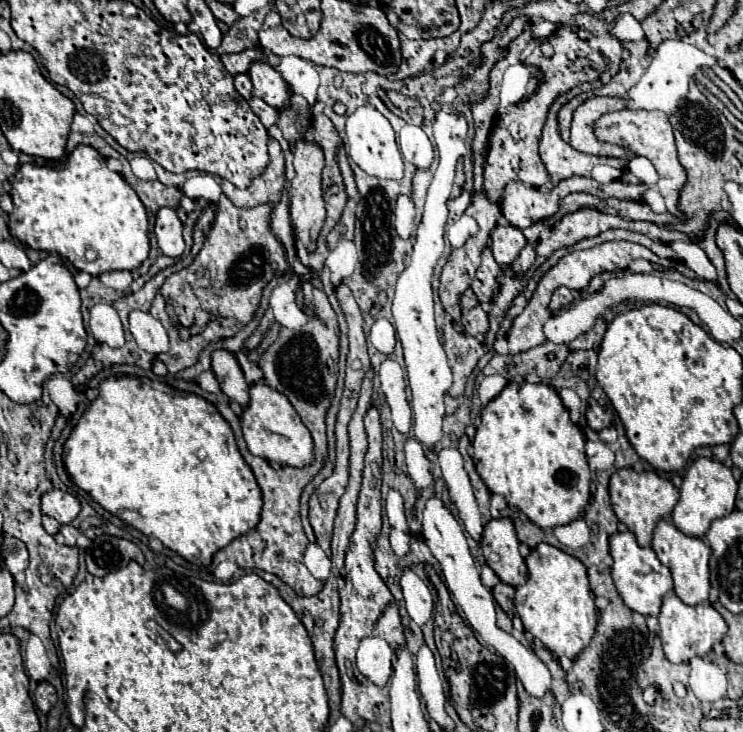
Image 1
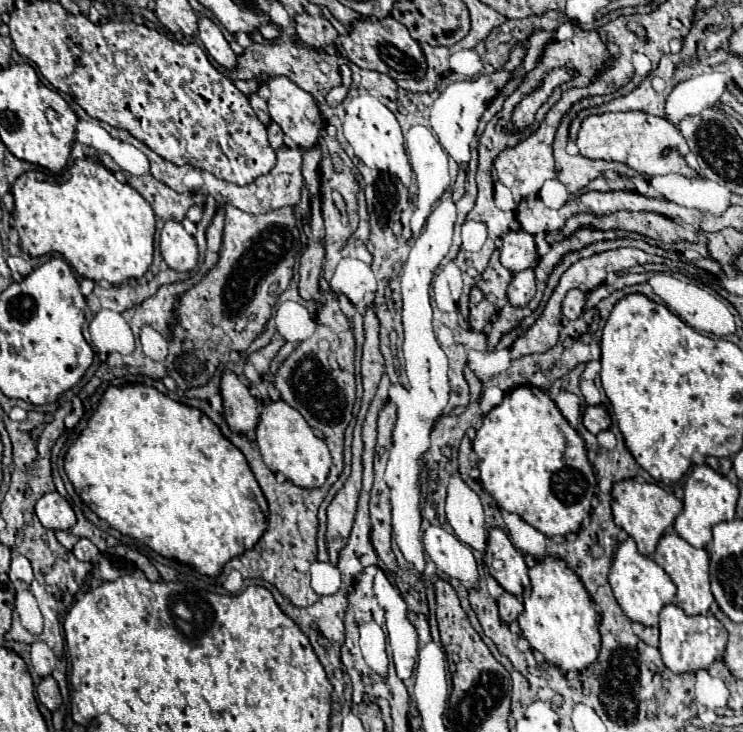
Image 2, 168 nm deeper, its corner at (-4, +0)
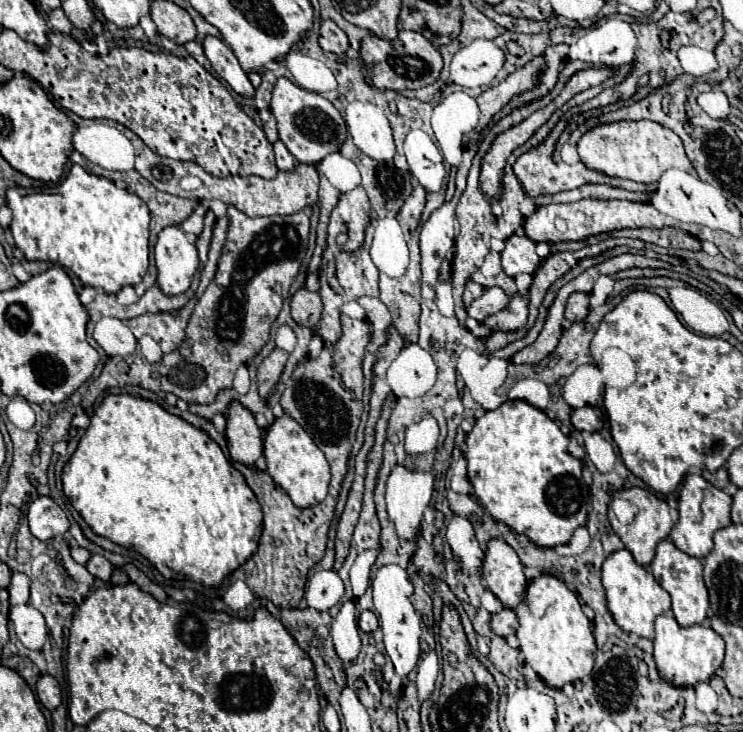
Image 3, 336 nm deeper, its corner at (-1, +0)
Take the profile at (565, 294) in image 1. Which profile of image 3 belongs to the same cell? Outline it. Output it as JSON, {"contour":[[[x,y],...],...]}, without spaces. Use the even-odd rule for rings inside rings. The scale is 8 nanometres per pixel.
{"contour":[[[575,292],[569,296],[565,306],[565,318],[569,322],[581,322],[589,312],[589,294],[587,292]]]}

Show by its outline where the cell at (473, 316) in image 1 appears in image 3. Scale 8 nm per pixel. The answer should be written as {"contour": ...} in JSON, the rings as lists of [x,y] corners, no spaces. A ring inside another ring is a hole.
{"contour":[[[487,288],[481,298],[477,298],[475,302],[471,302],[467,306],[467,314],[471,318],[475,318],[477,322],[483,322],[487,316],[503,310],[507,306],[507,302],[509,302],[509,298],[505,296],[505,292],[501,288]]]}

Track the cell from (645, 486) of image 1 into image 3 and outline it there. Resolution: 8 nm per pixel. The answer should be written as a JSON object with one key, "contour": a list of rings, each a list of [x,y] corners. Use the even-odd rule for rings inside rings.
{"contour":[[[629,488],[629,490],[619,490],[615,494],[615,498],[621,498],[621,500],[627,500],[631,502],[635,508],[637,508],[637,514],[635,518],[629,522],[629,524],[621,524],[617,514],[613,512],[613,508],[609,508],[609,522],[611,522],[611,528],[615,530],[615,534],[619,534],[619,538],[623,540],[625,548],[633,554],[633,558],[641,564],[641,566],[649,566],[653,556],[655,556],[655,546],[659,540],[665,540],[673,528],[673,524],[677,522],[679,518],[679,512],[675,508],[671,508],[665,500],[661,500],[659,496],[655,496],[653,492],[649,490],[643,490],[643,488]]]}

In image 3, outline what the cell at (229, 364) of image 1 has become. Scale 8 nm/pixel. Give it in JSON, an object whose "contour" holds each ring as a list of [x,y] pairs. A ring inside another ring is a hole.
{"contour":[[[231,402],[231,410],[227,410],[225,438],[231,458],[247,466],[255,466],[257,458],[263,454],[261,428],[255,416],[245,406],[239,406],[239,402]]]}

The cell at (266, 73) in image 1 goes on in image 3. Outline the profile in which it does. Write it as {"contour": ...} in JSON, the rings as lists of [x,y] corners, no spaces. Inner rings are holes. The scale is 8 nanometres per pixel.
{"contour":[[[277,78],[271,96],[271,112],[277,118],[279,140],[287,146],[287,150],[295,156],[297,162],[317,164],[327,154],[337,152],[339,146],[347,138],[347,126],[341,118],[339,110],[323,96],[309,92],[287,78]]]}

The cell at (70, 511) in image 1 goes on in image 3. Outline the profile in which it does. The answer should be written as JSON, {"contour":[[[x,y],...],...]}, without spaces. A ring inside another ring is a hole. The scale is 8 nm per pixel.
{"contour":[[[39,496],[37,500],[33,500],[27,518],[31,534],[39,540],[49,540],[69,530],[67,514],[55,504],[51,496]]]}

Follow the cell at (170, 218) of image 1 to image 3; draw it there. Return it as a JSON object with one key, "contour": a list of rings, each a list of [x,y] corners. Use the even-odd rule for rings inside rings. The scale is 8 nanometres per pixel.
{"contour":[[[167,226],[159,232],[155,244],[157,282],[167,296],[185,292],[197,272],[199,258],[195,244],[179,230],[179,226]]]}

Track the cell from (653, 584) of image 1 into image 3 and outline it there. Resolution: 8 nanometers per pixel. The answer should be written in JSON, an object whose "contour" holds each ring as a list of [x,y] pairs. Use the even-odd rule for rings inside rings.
{"contour":[[[623,548],[607,556],[607,560],[603,562],[603,586],[607,592],[607,604],[613,620],[625,632],[653,638],[655,636],[653,622],[659,614],[665,614],[671,610],[671,596],[667,594],[667,590],[659,586],[659,582],[653,578],[651,572],[647,572],[641,564],[635,562],[629,550]]]}

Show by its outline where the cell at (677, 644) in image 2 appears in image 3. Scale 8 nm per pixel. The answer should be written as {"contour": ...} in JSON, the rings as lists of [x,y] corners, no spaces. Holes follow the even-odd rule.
{"contour":[[[661,614],[655,620],[655,664],[667,682],[675,686],[695,686],[701,680],[709,680],[723,662],[725,642],[709,626],[679,626],[673,614]]]}

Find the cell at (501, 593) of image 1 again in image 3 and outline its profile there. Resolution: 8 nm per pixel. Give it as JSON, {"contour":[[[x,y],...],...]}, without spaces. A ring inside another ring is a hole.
{"contour":[[[503,608],[501,612],[493,614],[491,618],[491,628],[495,634],[499,636],[509,636],[509,634],[515,634],[519,622],[517,622],[517,614],[511,610],[511,608]]]}

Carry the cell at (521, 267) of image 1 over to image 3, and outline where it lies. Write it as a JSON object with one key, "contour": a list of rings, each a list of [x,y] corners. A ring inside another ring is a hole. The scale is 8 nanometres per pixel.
{"contour":[[[515,294],[505,310],[499,310],[499,314],[493,314],[483,324],[491,326],[491,330],[517,330],[525,326],[525,322],[527,322],[527,298]]]}

